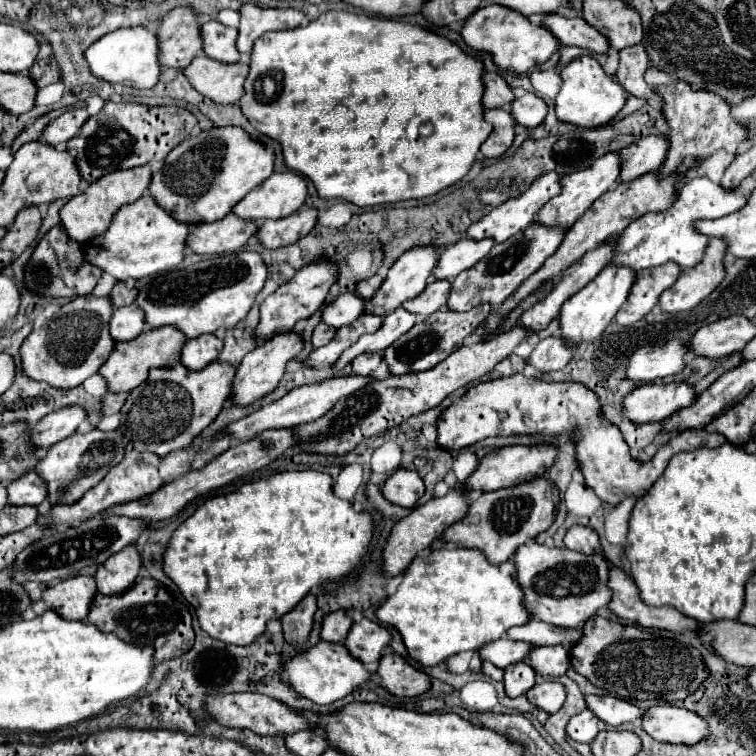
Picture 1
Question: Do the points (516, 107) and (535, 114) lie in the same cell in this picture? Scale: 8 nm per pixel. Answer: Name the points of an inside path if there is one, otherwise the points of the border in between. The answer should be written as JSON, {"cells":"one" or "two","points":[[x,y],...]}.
{"cells":"one","points":[[526,113]]}

